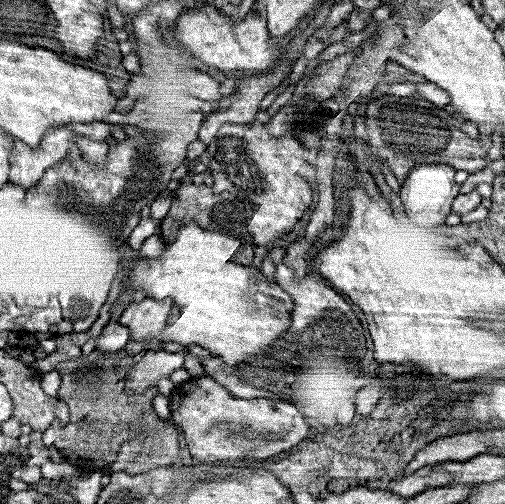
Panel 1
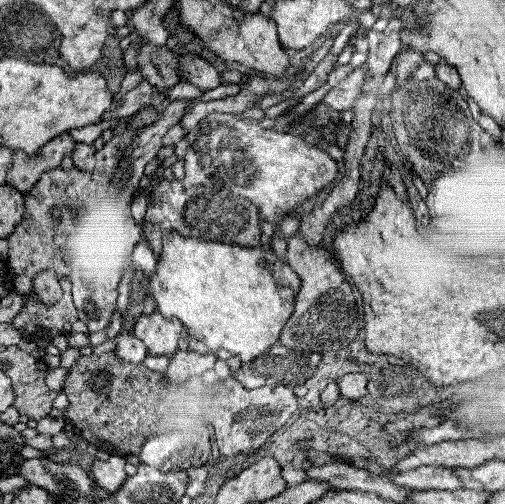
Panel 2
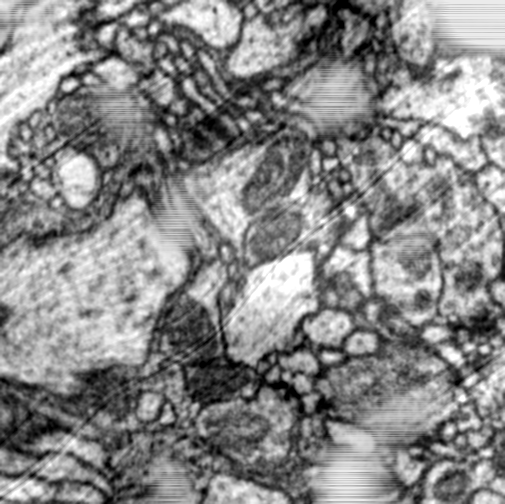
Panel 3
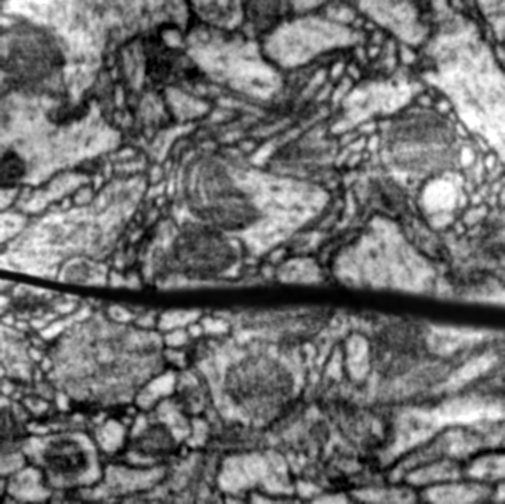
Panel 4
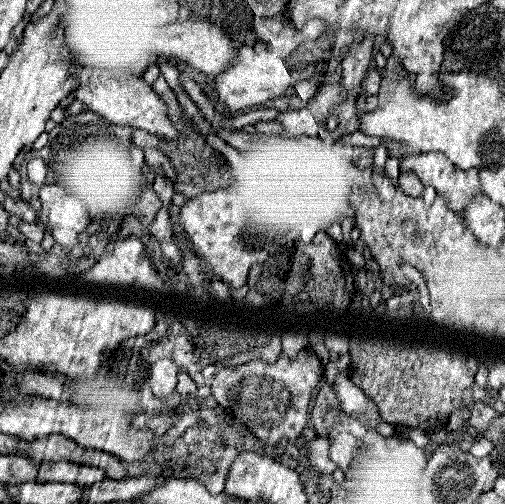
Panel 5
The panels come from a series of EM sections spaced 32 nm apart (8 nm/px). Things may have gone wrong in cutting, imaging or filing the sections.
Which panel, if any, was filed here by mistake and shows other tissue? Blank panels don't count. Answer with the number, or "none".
none

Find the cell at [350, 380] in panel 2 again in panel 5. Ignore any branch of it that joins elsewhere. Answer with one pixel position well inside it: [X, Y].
[165, 372]

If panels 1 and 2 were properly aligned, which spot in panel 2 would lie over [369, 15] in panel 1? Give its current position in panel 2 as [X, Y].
[372, 29]

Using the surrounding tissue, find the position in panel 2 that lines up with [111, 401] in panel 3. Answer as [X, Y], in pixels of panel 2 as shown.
[393, 387]

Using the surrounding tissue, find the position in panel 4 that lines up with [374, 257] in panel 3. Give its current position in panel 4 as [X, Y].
[105, 276]

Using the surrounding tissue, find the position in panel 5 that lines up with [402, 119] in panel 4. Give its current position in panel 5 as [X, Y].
[102, 127]

